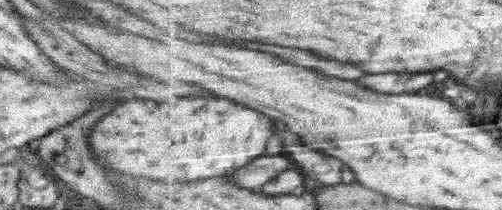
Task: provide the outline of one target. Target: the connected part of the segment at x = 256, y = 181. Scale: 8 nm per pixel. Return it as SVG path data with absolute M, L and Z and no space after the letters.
M266 155L258 157L251 164L246 164L246 167L242 169L228 174L228 178L240 186L256 189L256 187L264 187L270 181L278 178L280 174L286 172L288 169L286 166L287 160L283 155Z

